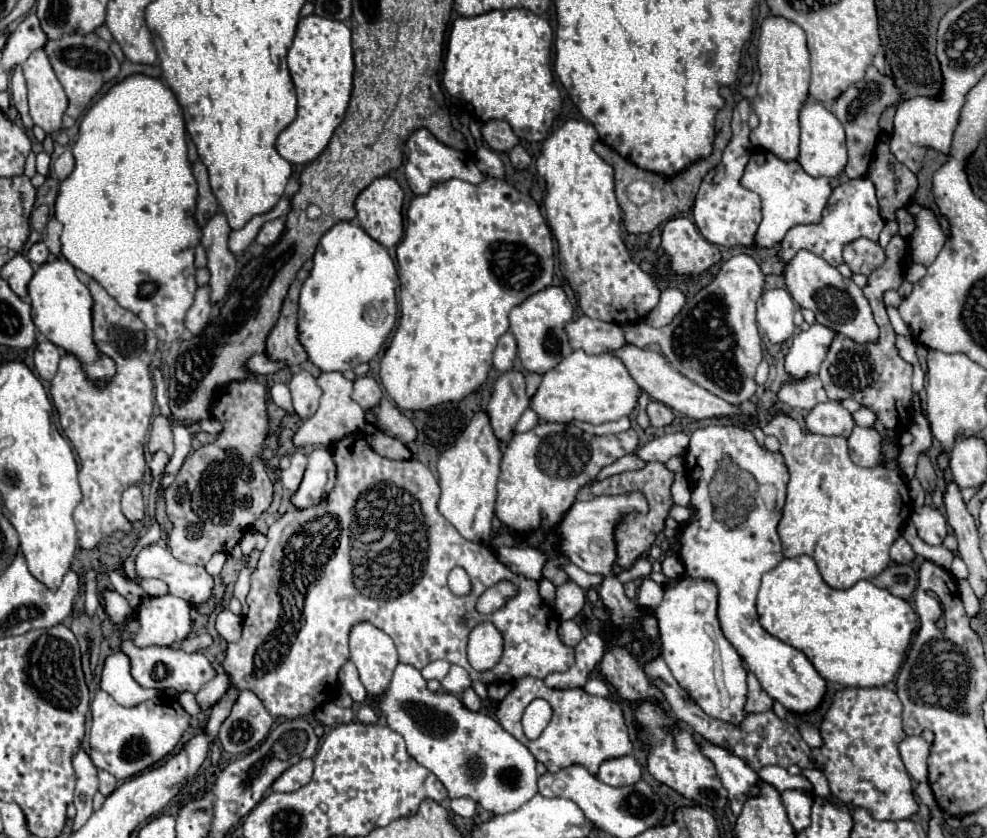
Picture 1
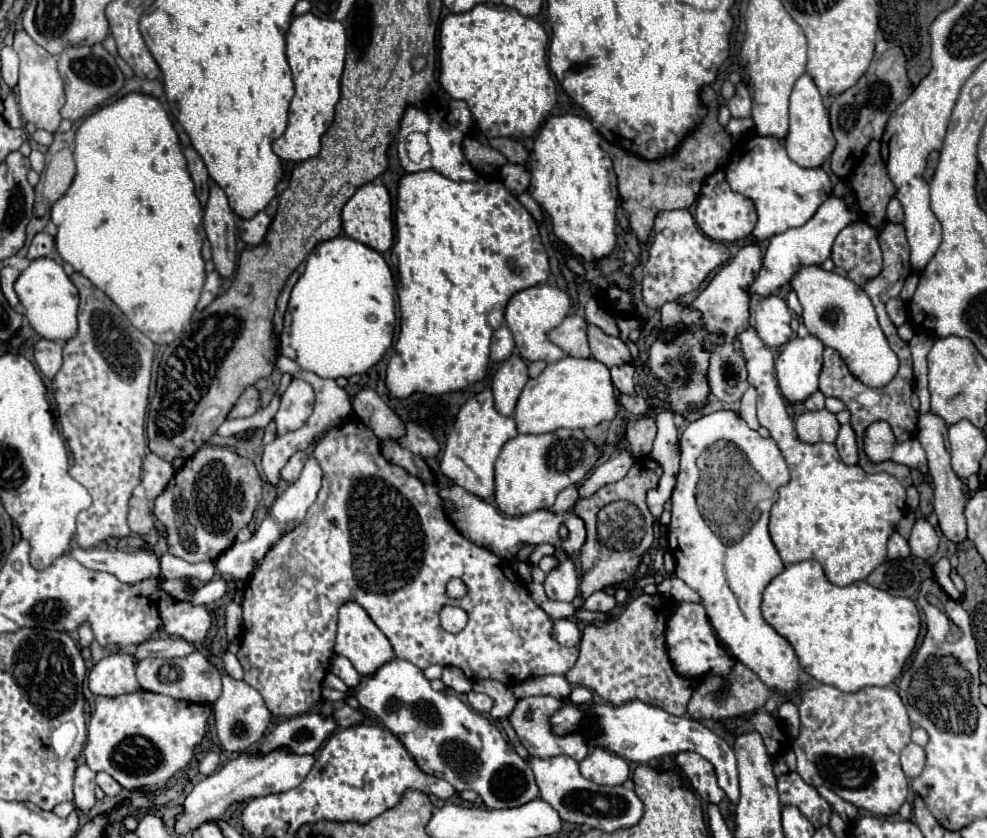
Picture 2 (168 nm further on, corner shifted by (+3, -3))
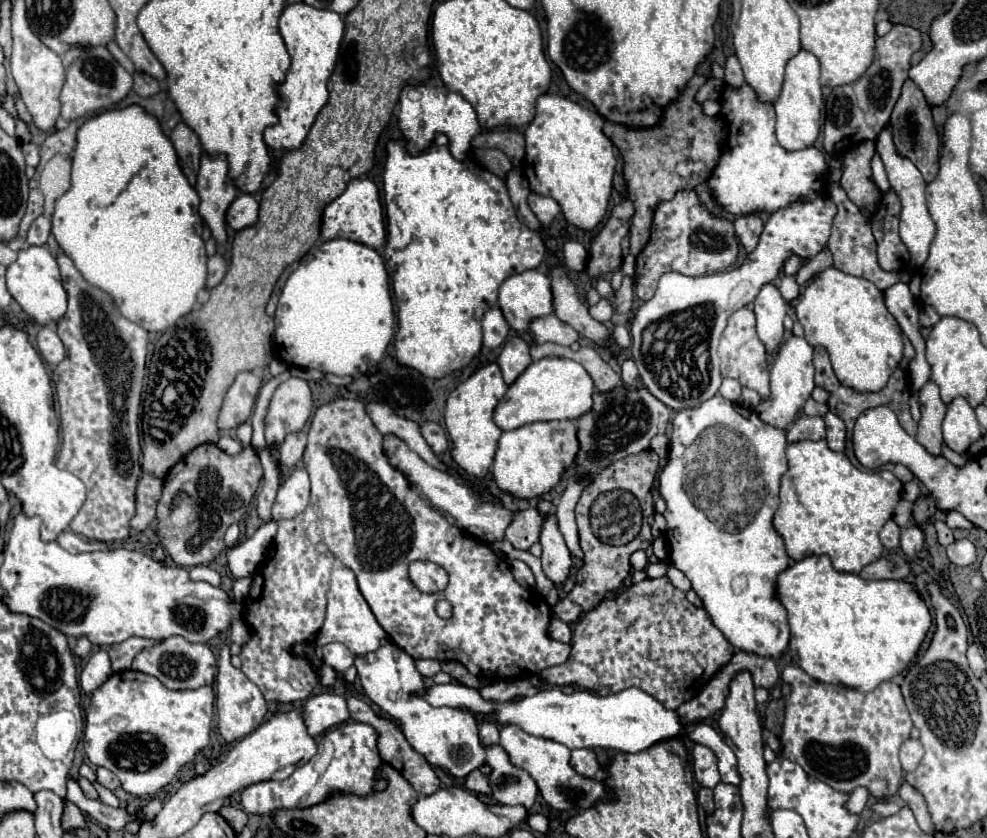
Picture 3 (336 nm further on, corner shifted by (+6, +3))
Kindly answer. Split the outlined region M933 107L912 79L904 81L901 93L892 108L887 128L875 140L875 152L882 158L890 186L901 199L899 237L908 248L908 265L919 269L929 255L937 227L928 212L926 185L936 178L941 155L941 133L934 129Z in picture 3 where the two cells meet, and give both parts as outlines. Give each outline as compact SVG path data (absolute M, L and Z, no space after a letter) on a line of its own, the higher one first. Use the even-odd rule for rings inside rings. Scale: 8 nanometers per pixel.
M912 79L904 81L901 93L896 104L892 108L890 120L887 128L892 132L892 141L897 155L912 161L918 171L925 178L925 183L929 184L936 178L939 171L939 158L941 155L941 133L934 129L934 119L932 119L933 107L927 103L924 93L917 87Z
M884 128L876 138L875 152L878 152L882 158L891 188L896 191L901 199L899 237L910 254L908 265L915 265L914 269L919 269L929 255L932 240L935 239L937 232L937 227L927 208L925 178L922 177L918 168L912 164L912 161L897 155L892 141L892 132L889 128Z

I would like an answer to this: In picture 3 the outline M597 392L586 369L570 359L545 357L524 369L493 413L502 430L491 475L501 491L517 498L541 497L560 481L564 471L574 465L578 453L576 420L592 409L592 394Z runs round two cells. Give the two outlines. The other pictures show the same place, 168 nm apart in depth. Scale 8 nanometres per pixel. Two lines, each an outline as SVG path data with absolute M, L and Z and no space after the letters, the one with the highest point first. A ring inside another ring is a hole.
M545 357L530 363L509 385L494 409L493 420L502 432L538 421L576 421L580 415L591 411L594 392L597 392L594 382L580 363L559 357Z
M573 420L538 421L503 431L495 453L491 475L501 491L517 498L541 497L574 465L578 453L577 424Z

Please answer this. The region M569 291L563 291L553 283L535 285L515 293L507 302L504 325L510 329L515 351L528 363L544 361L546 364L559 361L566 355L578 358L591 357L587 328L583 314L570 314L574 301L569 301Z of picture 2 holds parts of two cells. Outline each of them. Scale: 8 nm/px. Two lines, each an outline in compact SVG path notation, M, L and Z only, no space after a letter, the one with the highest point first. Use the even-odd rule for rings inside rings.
M553 283L535 285L515 293L507 302L504 313L504 325L510 329L515 343L515 351L528 363L544 361L546 364L559 361L566 356L563 349L557 347L547 337L551 329L561 325L570 314L574 301L569 301L569 291L563 291Z
M568 314L561 325L551 329L547 337L557 347L563 349L566 355L578 358L591 357L587 335L588 321L583 314Z

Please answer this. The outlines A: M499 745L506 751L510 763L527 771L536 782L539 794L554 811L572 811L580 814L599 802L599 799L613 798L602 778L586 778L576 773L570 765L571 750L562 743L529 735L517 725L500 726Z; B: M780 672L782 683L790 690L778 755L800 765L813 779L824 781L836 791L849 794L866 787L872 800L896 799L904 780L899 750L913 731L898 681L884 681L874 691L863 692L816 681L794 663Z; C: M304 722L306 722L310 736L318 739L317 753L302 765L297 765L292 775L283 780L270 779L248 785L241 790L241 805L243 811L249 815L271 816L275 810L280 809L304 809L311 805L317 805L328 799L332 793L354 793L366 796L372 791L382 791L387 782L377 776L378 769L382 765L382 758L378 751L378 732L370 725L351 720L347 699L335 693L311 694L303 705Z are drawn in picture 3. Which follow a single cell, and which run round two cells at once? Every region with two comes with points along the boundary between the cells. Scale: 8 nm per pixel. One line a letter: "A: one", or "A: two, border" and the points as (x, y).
A: one
B: one
C: two, border (350, 720), (327, 729), (317, 738)

